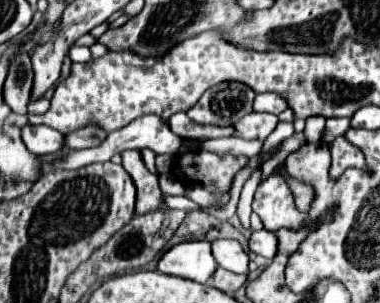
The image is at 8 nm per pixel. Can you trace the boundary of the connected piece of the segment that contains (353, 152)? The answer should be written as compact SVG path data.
M338 137L334 143L330 143L330 155L332 155L332 167L330 167L330 177L340 177L348 167L364 167L364 157L362 151L354 145L350 145L344 137Z

